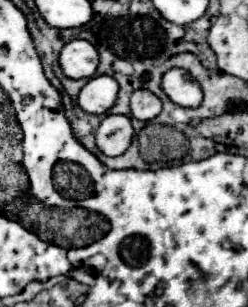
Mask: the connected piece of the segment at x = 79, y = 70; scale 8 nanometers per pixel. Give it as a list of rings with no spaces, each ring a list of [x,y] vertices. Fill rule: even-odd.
[[[74,39],[68,45],[64,45],[60,53],[60,65],[66,77],[70,79],[82,79],[92,77],[98,67],[98,51],[96,47],[86,39]]]

